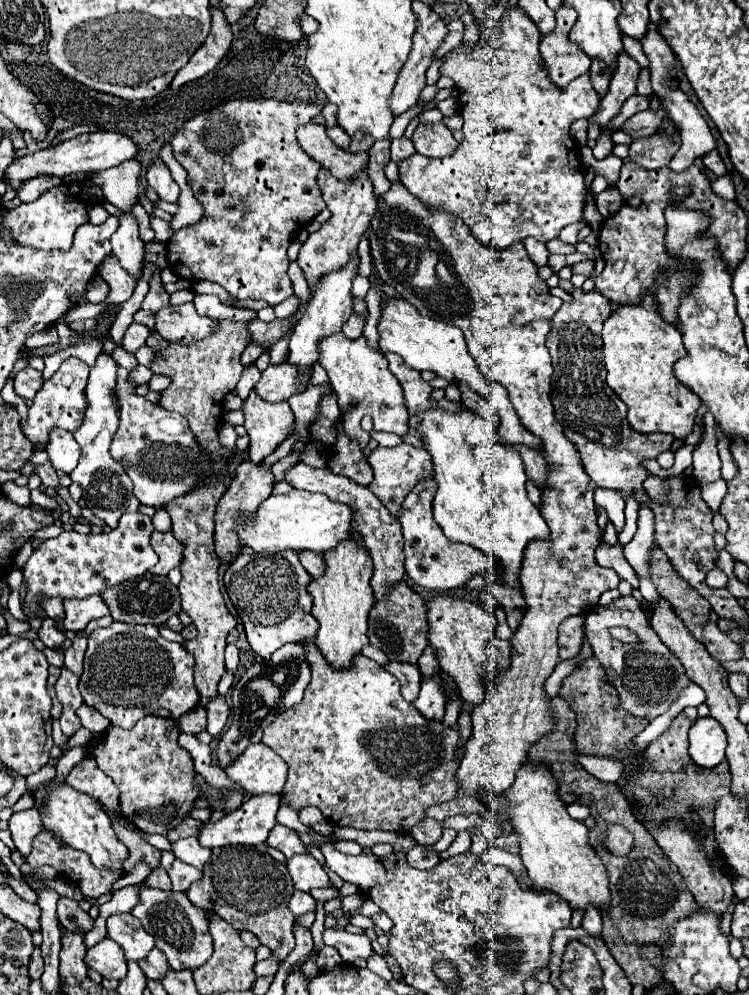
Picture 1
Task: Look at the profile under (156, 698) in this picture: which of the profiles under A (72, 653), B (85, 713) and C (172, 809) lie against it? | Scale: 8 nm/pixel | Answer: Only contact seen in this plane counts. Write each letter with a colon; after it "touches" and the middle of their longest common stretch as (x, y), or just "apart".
A: touches (83, 657)
B: touches (99, 712)
C: touches (134, 725)

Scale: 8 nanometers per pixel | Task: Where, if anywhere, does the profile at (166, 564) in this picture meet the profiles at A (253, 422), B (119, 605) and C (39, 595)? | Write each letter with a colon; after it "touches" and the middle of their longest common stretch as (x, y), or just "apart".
A: apart
B: touches (157, 574)
C: touches (154, 550)

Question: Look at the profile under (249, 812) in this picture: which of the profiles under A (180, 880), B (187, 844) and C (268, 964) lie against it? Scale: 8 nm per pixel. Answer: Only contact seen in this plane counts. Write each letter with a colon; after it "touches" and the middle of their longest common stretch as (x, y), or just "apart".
A: apart
B: touches (201, 843)
C: apart

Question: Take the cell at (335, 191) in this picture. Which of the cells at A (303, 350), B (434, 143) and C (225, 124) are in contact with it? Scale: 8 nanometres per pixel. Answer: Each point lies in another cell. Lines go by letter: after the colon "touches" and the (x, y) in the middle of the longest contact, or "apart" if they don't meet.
A: touches (331, 272)
B: apart
C: touches (320, 189)

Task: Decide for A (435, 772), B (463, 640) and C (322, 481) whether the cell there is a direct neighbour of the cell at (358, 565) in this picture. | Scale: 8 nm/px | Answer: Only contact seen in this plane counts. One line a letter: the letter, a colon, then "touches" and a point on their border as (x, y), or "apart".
A: touches (328, 663)
B: apart
C: touches (371, 565)

